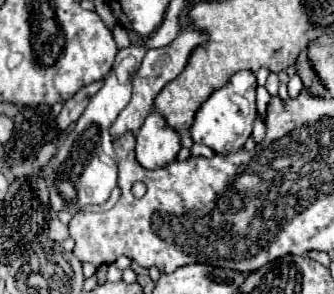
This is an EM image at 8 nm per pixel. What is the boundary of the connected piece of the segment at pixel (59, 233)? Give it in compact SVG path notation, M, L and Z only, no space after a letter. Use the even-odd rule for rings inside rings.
M52 219L48 235L50 235L50 239L62 243L64 239L68 239L68 225L64 225L60 219Z

